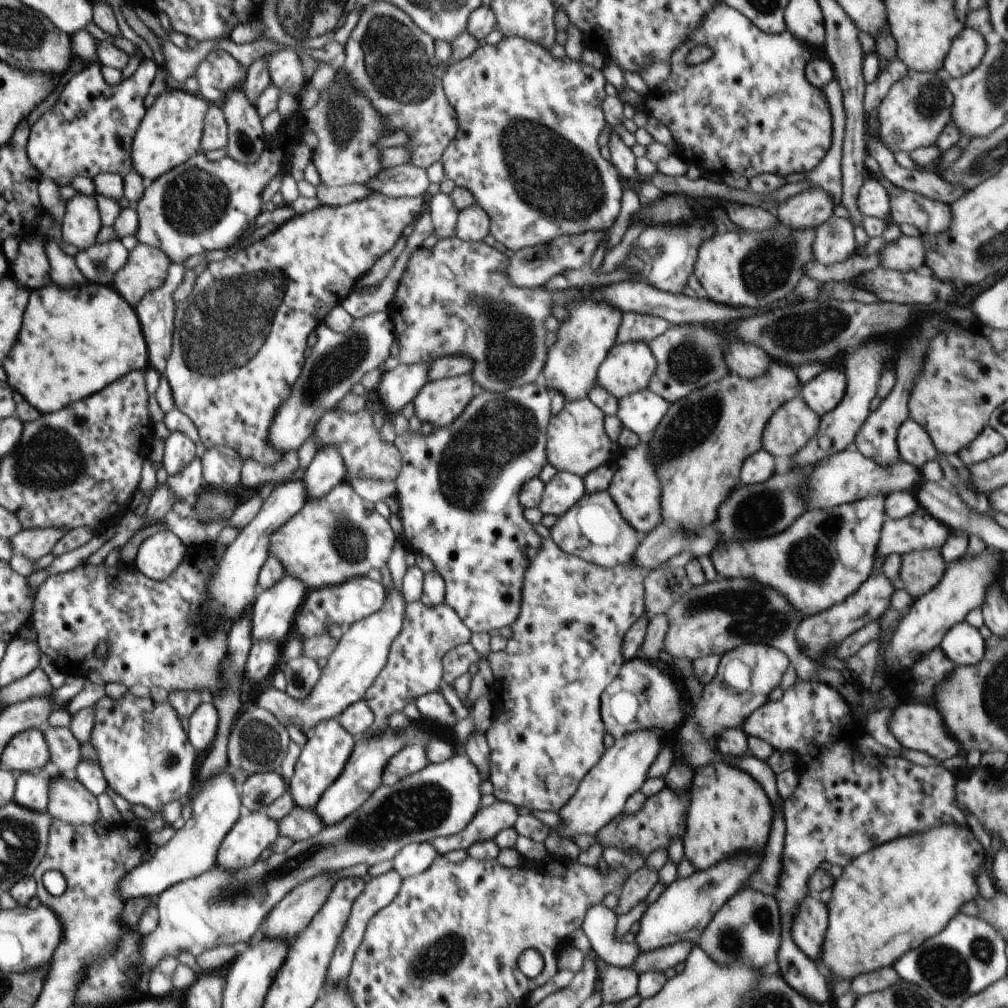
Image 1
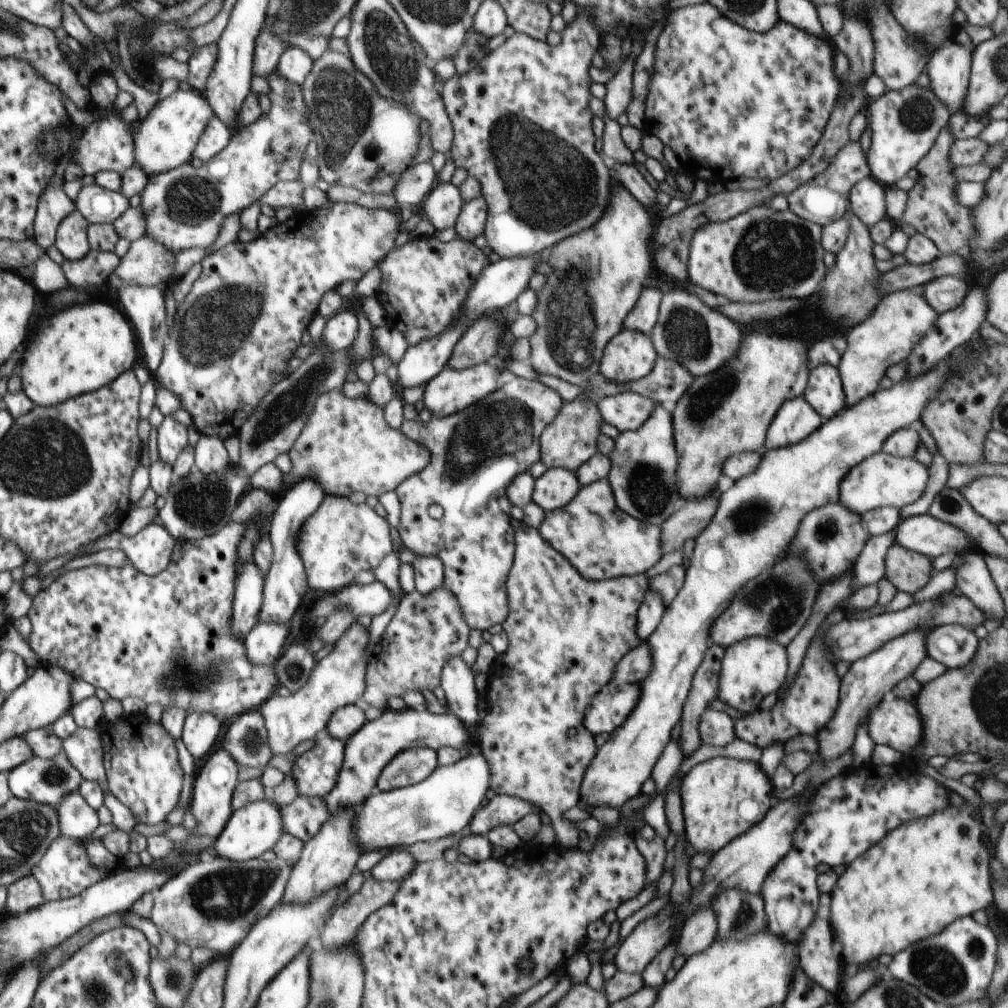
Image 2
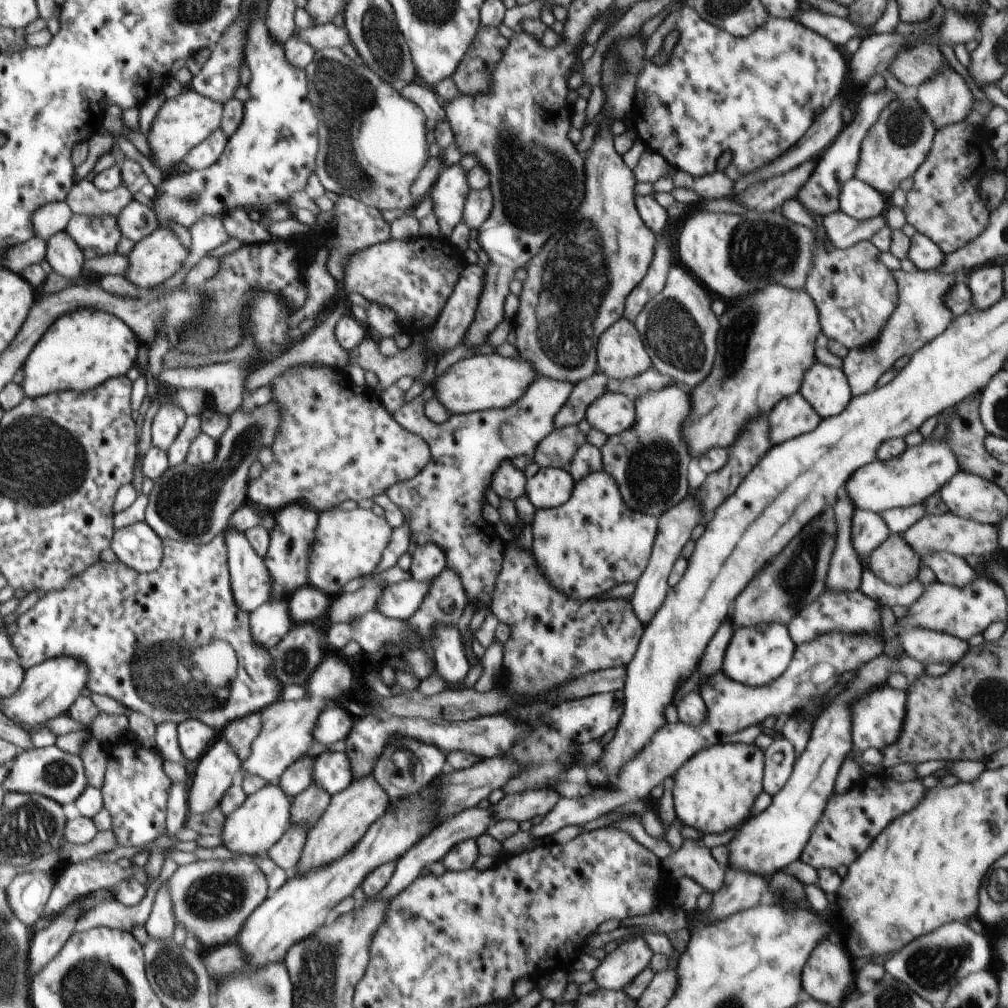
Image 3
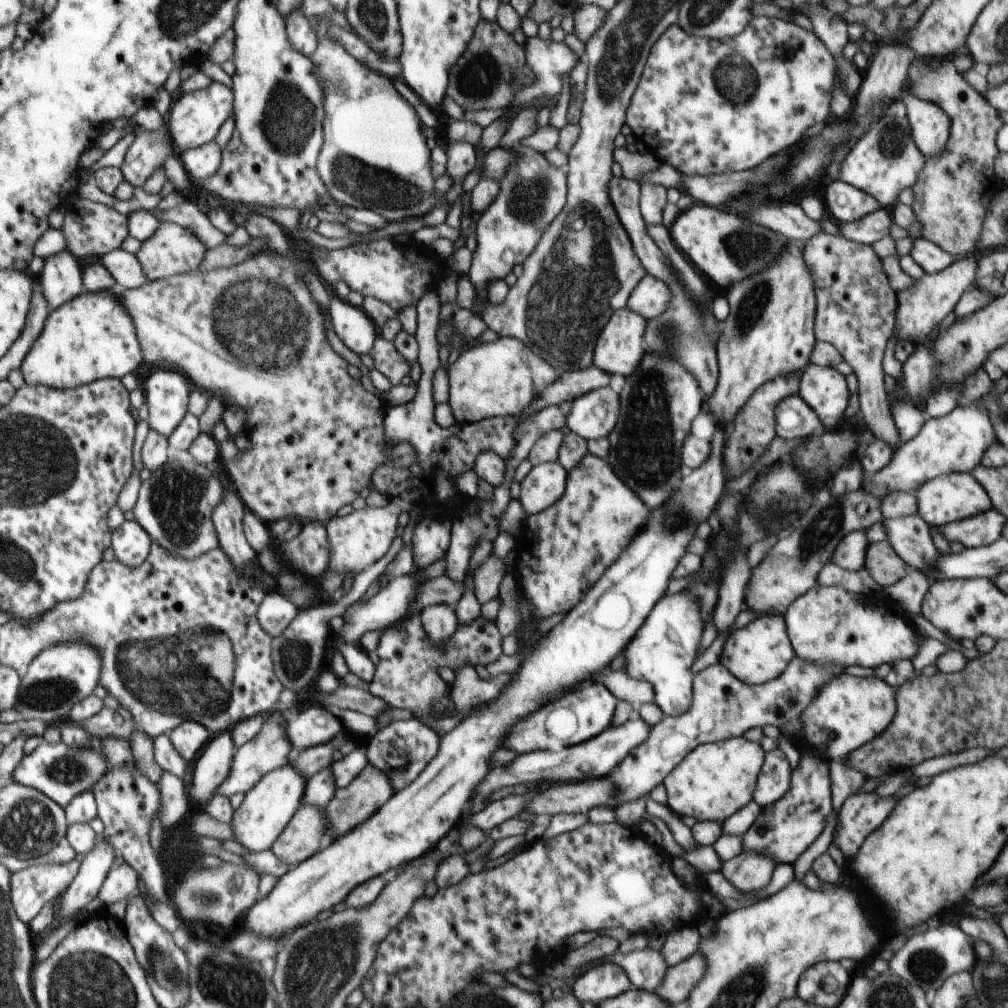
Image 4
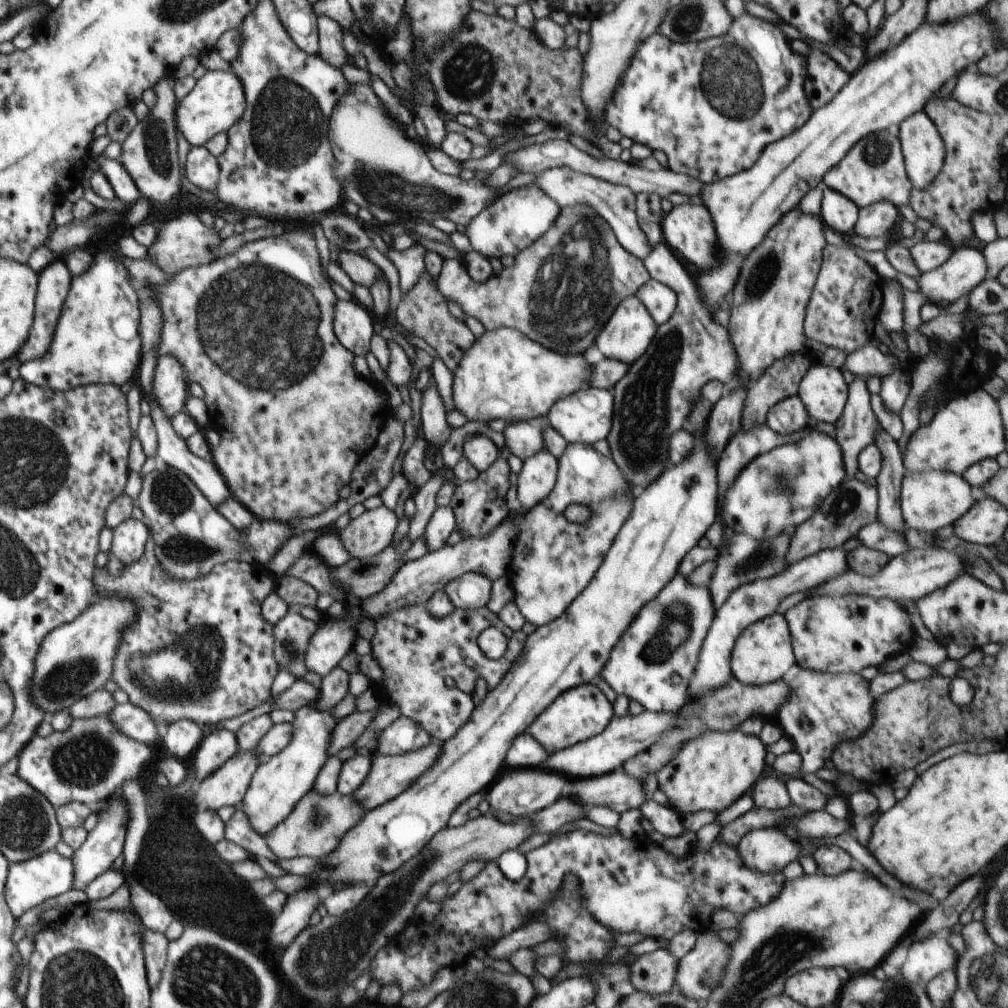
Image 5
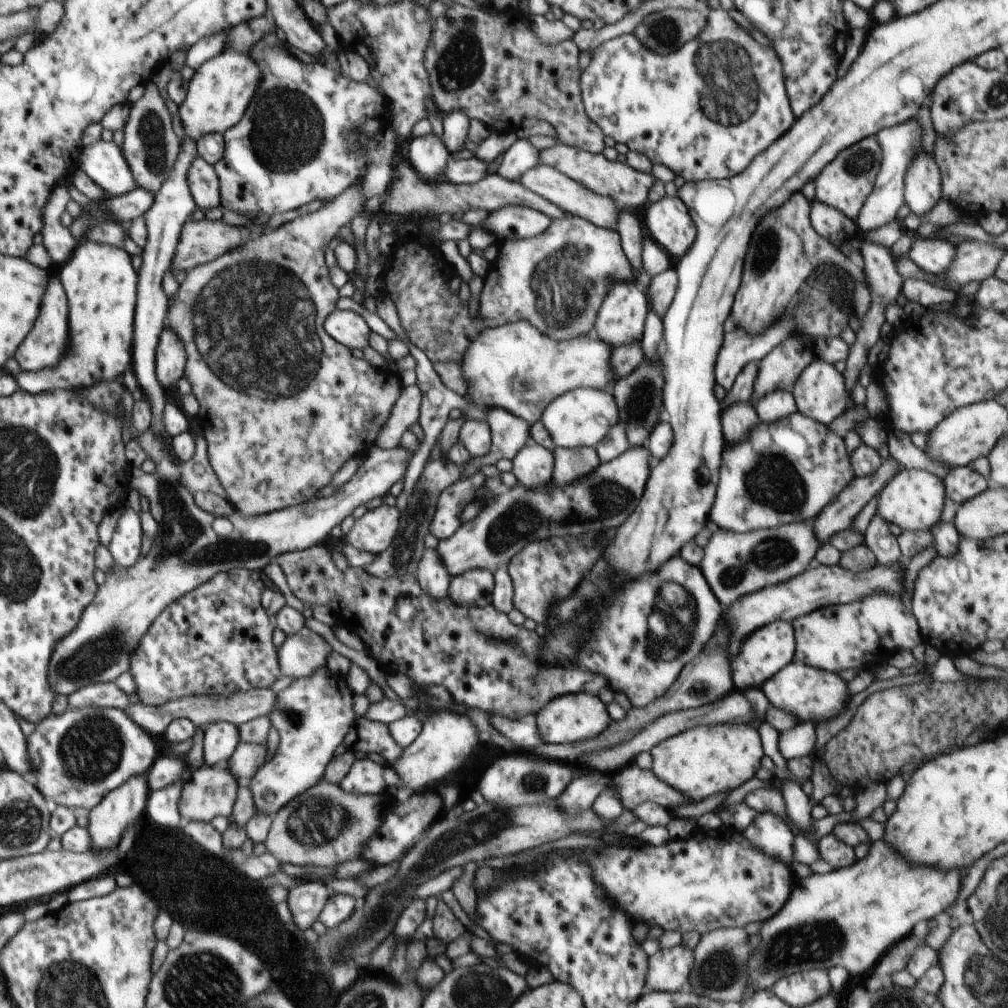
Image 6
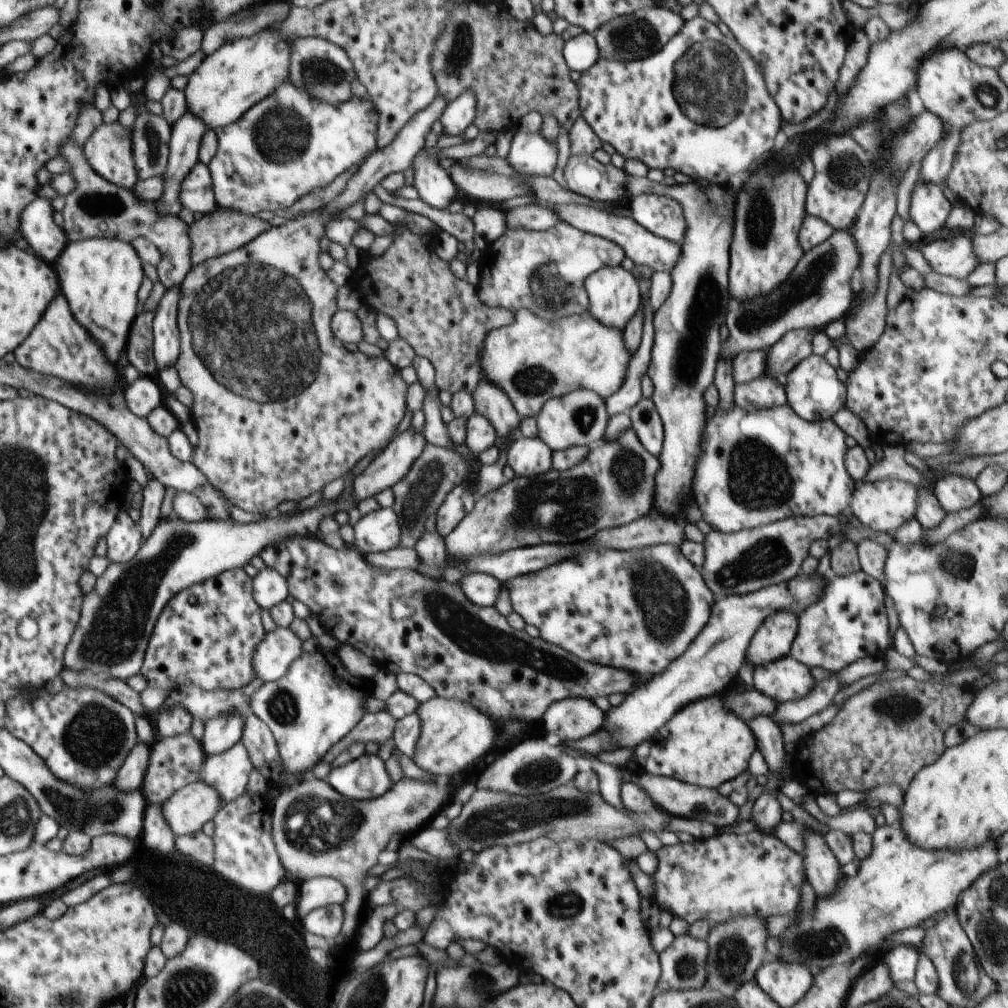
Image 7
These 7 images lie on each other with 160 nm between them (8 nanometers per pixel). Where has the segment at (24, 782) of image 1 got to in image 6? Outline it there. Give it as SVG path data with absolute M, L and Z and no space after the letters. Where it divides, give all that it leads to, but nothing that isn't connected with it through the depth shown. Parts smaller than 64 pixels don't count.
M68 707L67 710L62 715L48 715L42 722L39 722L35 725L35 731L27 738L27 753L29 756L29 761L31 764L31 775L30 780L36 788L44 795L44 798L50 798L54 800L54 804L57 806L64 805L65 807L70 807L71 809L80 806L84 810L92 810L97 804L100 804L100 801L115 788L118 788L121 784L124 784L126 781L129 781L132 777L137 777L140 775L146 775L149 768L153 765L153 762L159 755L159 752L156 751L156 746L152 741L152 736L147 732L144 732L137 724L134 724L130 717L120 709L113 709L110 707L98 708L98 707L82 707L75 709Z

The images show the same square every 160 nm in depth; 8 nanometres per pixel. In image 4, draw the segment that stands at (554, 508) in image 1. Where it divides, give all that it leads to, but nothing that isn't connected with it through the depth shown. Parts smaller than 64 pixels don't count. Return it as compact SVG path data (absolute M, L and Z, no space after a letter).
M558 461L533 466L520 482L519 501L527 516L542 512L560 500L568 476L567 470Z

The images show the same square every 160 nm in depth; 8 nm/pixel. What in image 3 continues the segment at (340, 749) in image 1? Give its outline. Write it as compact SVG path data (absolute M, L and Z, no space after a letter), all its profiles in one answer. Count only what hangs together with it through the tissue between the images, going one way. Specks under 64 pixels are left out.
M326 751L315 757L311 779L330 796L342 792L353 781L346 753Z

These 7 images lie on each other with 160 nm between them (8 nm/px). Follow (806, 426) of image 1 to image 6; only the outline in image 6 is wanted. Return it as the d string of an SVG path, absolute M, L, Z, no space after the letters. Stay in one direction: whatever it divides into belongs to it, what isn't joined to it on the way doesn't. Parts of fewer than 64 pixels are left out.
M790 391L771 392L752 406L764 423L775 423L798 412L794 395Z

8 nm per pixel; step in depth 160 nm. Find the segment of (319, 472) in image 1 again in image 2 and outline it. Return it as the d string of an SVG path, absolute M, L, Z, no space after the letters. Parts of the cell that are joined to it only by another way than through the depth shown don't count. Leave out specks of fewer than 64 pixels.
M304 477L277 498L277 507L271 514L271 523L268 526L268 536L273 546L273 562L263 584L263 601L259 612L259 620L263 623L289 625L308 592L307 574L295 542L302 523L316 512L325 496L325 490L316 478Z

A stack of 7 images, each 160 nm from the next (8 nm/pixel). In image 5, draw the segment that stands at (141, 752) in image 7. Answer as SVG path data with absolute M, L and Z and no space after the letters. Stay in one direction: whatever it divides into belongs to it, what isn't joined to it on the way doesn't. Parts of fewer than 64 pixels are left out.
M122 792L112 796L104 808L97 811L96 826L87 832L87 838L80 849L74 851L71 860L74 864L74 886L75 890L86 890L86 886L90 884L94 878L101 876L113 867L114 861L120 854L123 854L125 837L128 832L128 824L130 824L130 806L126 802Z

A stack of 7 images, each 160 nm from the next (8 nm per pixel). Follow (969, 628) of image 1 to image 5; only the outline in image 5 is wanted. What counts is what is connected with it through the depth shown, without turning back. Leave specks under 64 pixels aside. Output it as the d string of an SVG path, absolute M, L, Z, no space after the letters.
M816 596L792 606L783 615L788 622L792 649L798 667L822 673L860 673L868 667L882 667L888 658L902 654L914 644L917 634L908 610L888 598L867 596Z

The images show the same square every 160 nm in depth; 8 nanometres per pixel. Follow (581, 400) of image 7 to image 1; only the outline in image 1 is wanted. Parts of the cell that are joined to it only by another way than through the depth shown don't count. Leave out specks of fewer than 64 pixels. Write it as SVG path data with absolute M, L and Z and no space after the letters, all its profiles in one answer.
M646 388L618 401L617 415L623 426L650 441L669 409L669 402Z

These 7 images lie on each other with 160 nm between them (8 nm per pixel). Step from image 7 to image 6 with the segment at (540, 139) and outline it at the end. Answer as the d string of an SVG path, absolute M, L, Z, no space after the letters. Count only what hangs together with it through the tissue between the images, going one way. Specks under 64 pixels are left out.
M520 139L503 154L497 173L506 180L519 178L540 162L540 151L528 139Z

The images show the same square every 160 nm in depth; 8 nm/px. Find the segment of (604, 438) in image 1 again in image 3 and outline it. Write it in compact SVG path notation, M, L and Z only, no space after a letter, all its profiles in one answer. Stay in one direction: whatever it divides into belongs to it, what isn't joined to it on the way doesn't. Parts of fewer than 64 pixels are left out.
M578 425L555 428L535 447L532 459L540 468L554 467L568 470L568 466L577 450L587 442L587 434Z

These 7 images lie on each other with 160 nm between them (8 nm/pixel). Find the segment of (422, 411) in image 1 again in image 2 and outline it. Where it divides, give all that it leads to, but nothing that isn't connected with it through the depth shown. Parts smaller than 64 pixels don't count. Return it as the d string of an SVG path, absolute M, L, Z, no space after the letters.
M493 362L479 364L464 370L454 370L446 366L440 374L425 384L420 407L428 408L434 419L453 415L495 391L502 385L503 377L502 370L496 367Z

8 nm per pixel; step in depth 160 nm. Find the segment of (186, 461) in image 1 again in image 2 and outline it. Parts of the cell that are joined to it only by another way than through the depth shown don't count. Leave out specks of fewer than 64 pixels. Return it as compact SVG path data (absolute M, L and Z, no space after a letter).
M168 415L157 429L157 433L159 458L172 467L178 455L189 446L187 428Z

